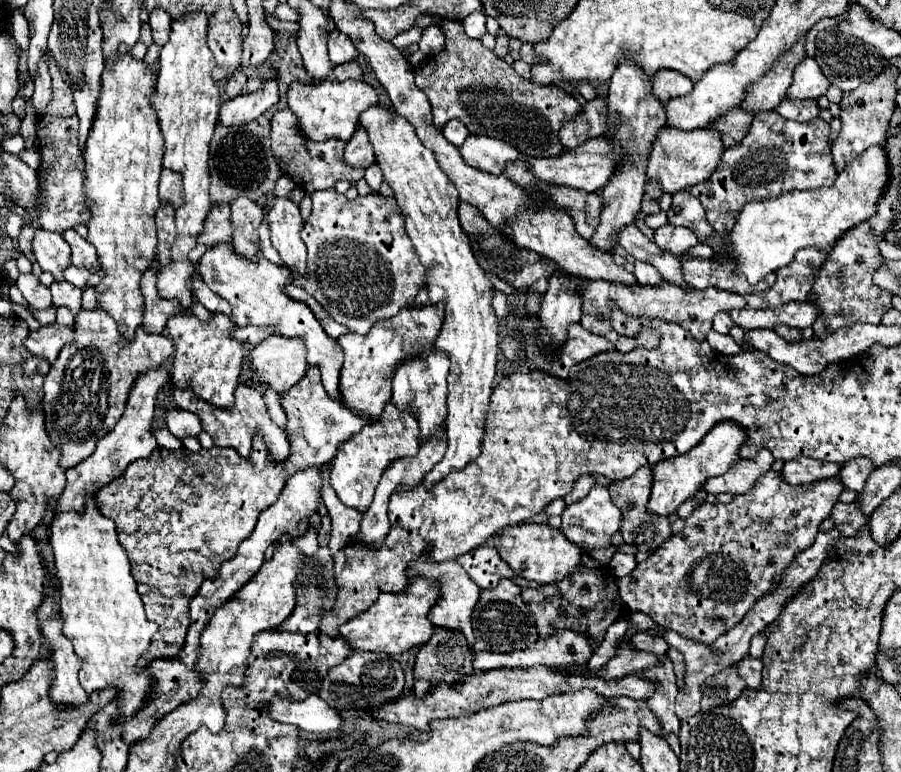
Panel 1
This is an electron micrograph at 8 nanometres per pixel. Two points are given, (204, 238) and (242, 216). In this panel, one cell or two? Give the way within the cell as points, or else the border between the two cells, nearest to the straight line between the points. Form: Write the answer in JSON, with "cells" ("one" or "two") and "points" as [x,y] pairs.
{"cells":"two","points":[[231,205],[231,220],[233,225],[233,235],[231,243]]}

